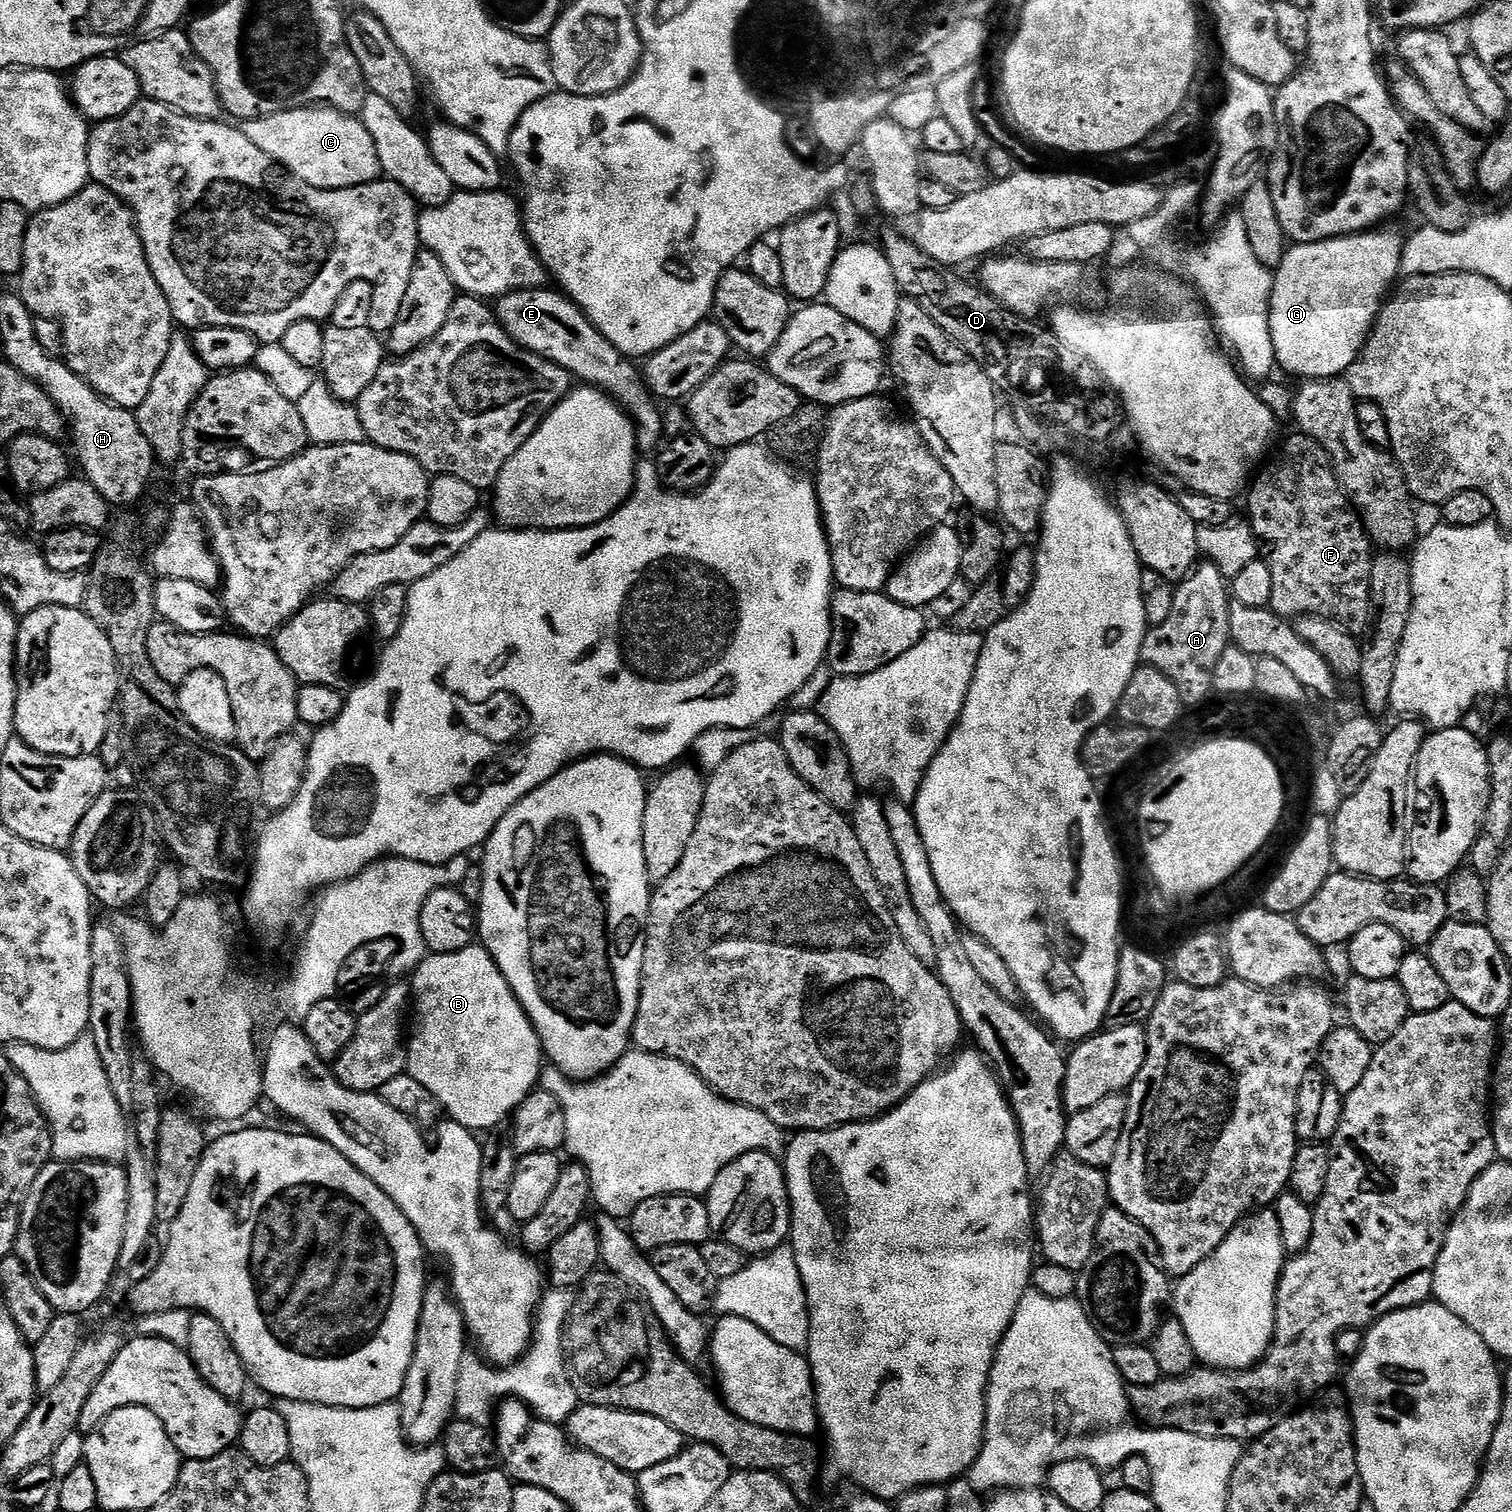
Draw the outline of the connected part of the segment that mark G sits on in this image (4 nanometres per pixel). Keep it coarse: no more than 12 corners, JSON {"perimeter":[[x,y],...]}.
{"perimeter":[[1405,237],[1293,243],[1270,338],[1301,381],[1360,357]]}

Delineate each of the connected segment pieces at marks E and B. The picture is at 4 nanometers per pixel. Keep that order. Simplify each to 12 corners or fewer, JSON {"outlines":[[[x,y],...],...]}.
{"outlines":[[[548,286],[495,301],[519,348],[619,404],[637,449],[664,416],[641,369],[569,296]],[[483,946],[411,976],[407,1075],[464,1128],[539,1085],[540,1039]]]}

